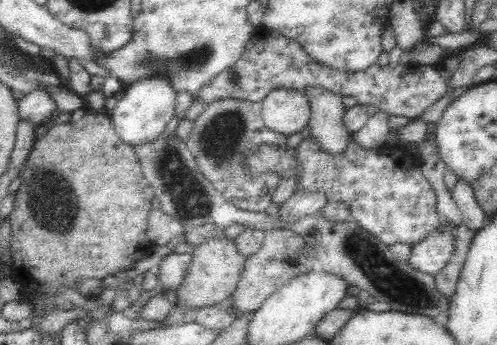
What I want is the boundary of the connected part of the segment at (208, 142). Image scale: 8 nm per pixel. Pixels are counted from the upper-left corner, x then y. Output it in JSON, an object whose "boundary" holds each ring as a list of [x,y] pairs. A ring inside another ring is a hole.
{"boundary":[[[225,97],[207,103],[204,111],[194,120],[192,133],[187,146],[194,154],[200,171],[211,181],[213,187],[239,210],[264,212],[271,203],[272,195],[278,187],[279,180],[273,174],[249,176],[242,166],[242,154],[260,144],[285,146],[287,135],[275,132],[262,119],[261,103],[250,100]]]}

